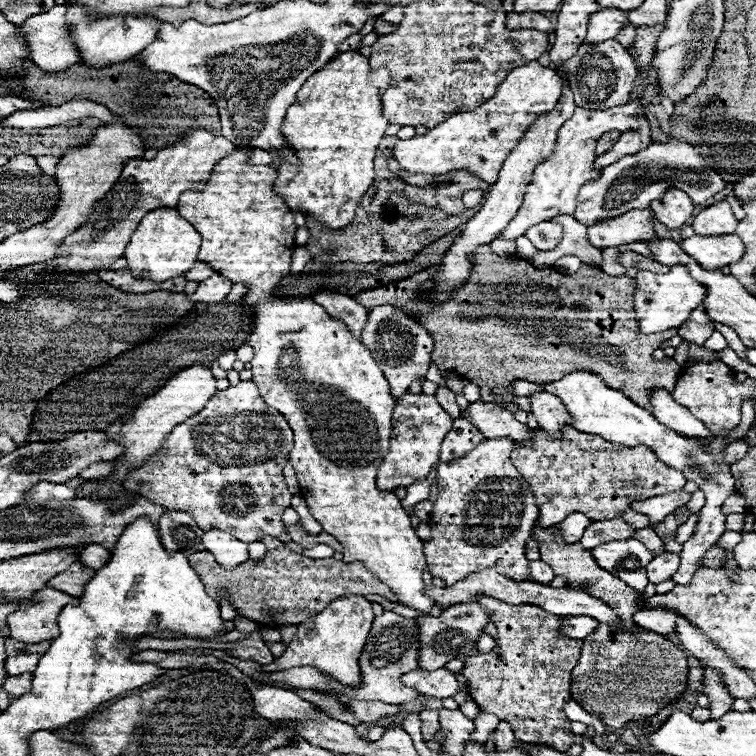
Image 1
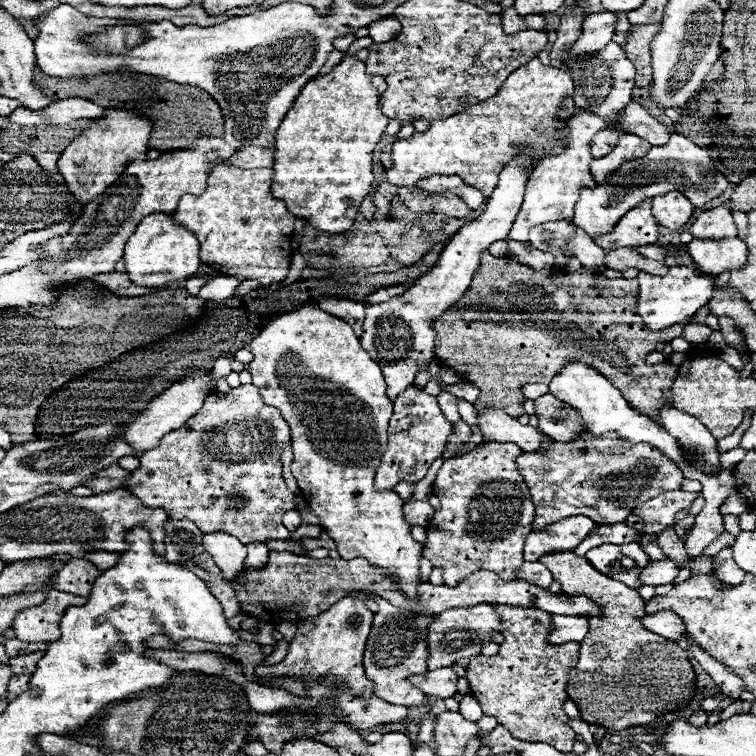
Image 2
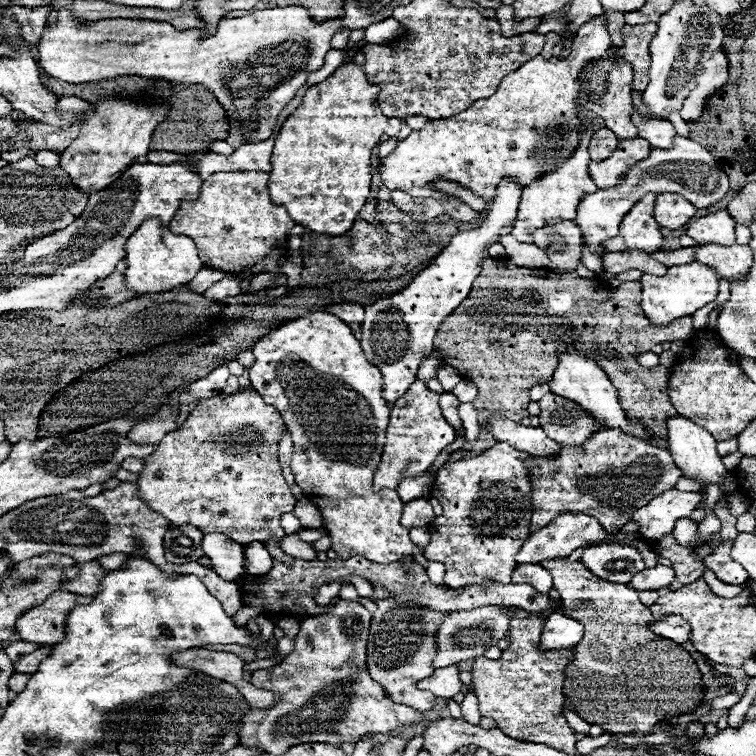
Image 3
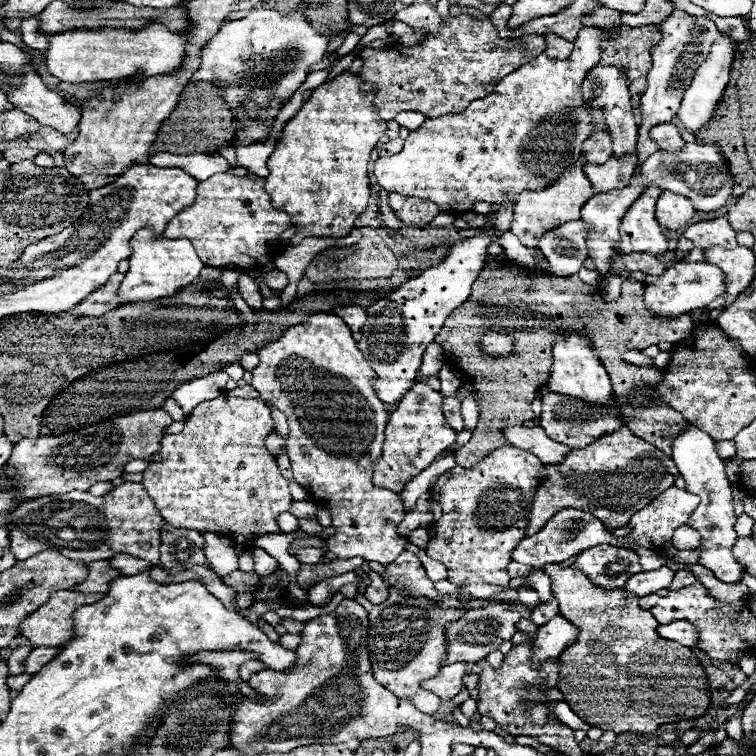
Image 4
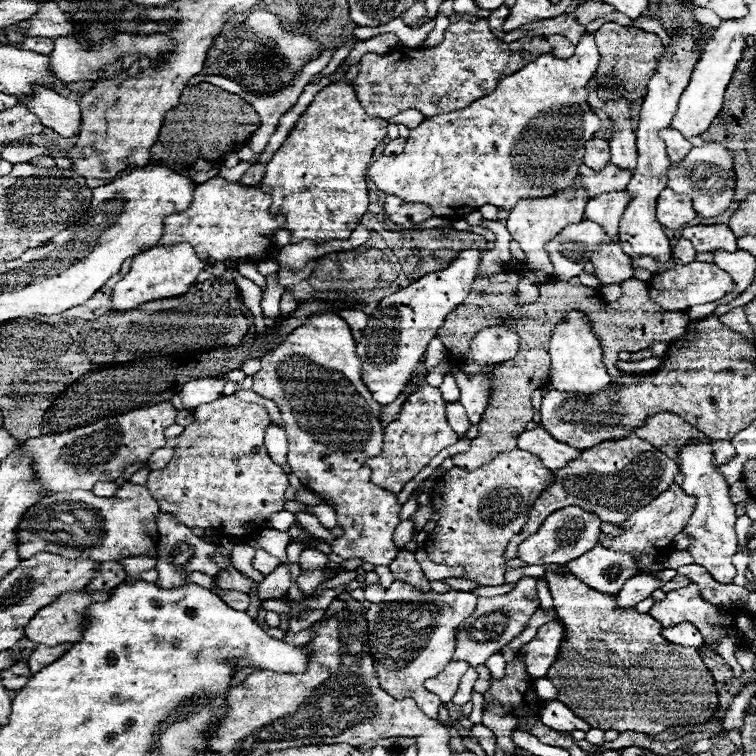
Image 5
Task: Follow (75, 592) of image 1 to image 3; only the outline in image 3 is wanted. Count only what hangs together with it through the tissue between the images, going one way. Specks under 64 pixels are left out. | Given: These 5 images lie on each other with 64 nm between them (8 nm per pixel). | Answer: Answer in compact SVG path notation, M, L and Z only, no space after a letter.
M82 562L76 566L80 568L80 576L66 582L62 588L66 592L82 592L84 596L98 592L100 580L104 580L102 576L106 576L106 570L100 566L100 562Z

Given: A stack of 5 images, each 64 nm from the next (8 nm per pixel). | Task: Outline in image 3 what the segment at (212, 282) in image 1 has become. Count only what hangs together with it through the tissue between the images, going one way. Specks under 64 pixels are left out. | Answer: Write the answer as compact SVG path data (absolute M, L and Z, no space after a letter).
M230 278L216 282L214 286L210 286L204 292L206 298L214 298L214 300L224 300L228 296L238 296L238 294L240 294L240 284L238 284L238 280L230 280Z

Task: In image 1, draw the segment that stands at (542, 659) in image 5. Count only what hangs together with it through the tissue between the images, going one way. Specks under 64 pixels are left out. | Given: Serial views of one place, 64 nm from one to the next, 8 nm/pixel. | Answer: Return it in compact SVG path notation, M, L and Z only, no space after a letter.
M564 616L558 632L566 638L584 640L590 632L594 632L596 626L598 626L598 622L590 616Z

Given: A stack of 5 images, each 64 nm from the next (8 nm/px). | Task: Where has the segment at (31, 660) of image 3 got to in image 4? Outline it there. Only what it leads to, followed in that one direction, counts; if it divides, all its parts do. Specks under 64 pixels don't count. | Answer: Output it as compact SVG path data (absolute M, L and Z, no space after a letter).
M40 646L40 648L34 648L30 652L30 656L26 658L26 672L28 674L34 674L38 672L38 668L42 668L42 664L48 664L50 660L54 660L54 656L58 656L58 652L62 650L62 646Z

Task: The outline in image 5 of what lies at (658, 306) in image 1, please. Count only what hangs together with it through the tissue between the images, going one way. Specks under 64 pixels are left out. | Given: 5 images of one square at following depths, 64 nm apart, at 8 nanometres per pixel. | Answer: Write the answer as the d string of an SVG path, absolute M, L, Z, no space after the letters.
M690 262L690 264L676 264L674 268L662 272L660 276L656 274L650 280L650 298L652 302L660 304L662 308L668 310L688 310L696 304L708 304L714 300L720 300L728 292L734 290L734 282L730 276L720 270L716 264L710 262Z

